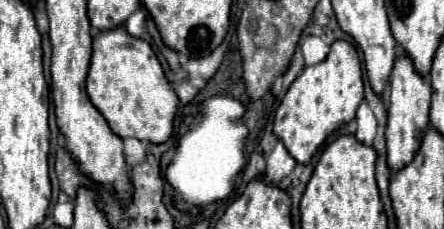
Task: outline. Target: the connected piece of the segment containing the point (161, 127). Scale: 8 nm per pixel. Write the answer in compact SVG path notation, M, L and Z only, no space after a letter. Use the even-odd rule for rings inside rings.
M123 26L95 34L87 92L93 106L121 138L135 136L139 140L161 144L173 132L173 118L179 106L177 94L165 78L151 44L131 36Z

